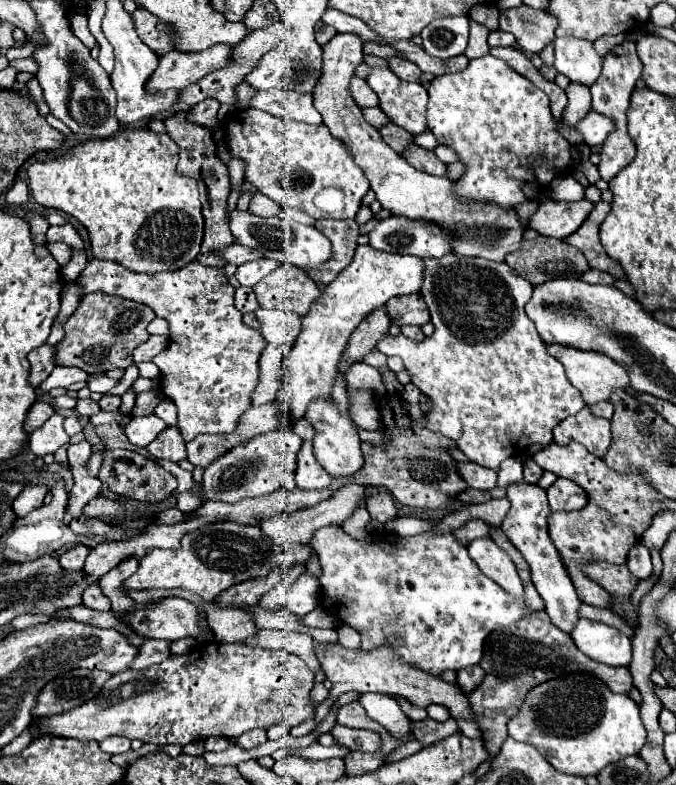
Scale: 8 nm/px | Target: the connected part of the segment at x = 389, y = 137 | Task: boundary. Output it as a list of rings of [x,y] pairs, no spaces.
[[[391,122],[385,124],[385,126],[381,126],[379,134],[381,134],[383,142],[387,142],[397,154],[403,154],[405,148],[413,142],[413,136],[409,132],[405,132],[403,128],[399,128],[399,126],[391,124]]]

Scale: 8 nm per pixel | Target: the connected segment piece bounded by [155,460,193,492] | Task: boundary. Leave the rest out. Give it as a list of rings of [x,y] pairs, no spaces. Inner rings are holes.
[[[155,460],[159,466],[167,468],[167,472],[171,472],[175,478],[177,478],[177,492],[185,492],[185,490],[191,490],[193,488],[193,478],[191,478],[191,472],[179,468],[179,464],[171,462],[171,460]]]

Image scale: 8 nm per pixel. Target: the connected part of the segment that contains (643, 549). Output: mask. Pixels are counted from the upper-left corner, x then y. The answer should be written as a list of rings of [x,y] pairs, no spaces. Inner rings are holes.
[[[637,542],[629,556],[627,556],[627,568],[631,570],[633,576],[637,576],[639,580],[649,578],[651,576],[651,554],[647,550],[647,546],[643,546],[641,542]]]

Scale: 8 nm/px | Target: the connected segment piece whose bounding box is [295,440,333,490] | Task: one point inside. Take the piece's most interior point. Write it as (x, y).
(309, 474)

